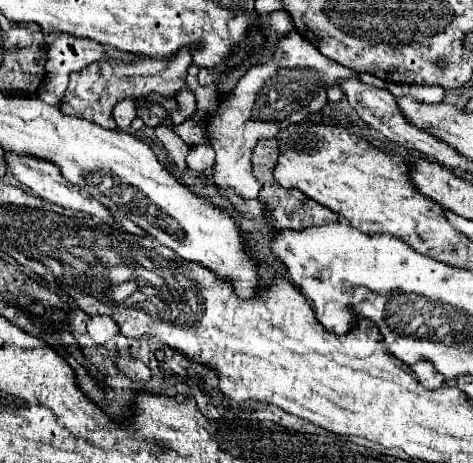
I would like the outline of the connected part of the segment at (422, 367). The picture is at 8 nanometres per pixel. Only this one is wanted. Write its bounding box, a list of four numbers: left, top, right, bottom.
[411,360,445,390]

